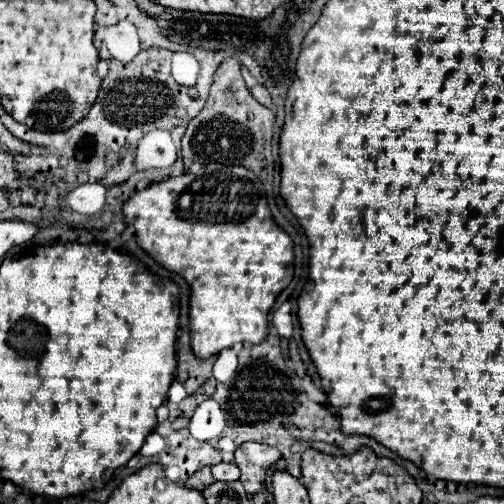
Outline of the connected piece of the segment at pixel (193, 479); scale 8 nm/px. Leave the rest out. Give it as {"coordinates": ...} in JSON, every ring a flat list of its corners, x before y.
{"coordinates":[[206,466,206,468,200,468,198,472,194,472,184,484,188,486,188,488,196,488,196,490,204,490,206,486,210,486,214,482,214,478,212,478,212,472,210,472,210,466]]}

